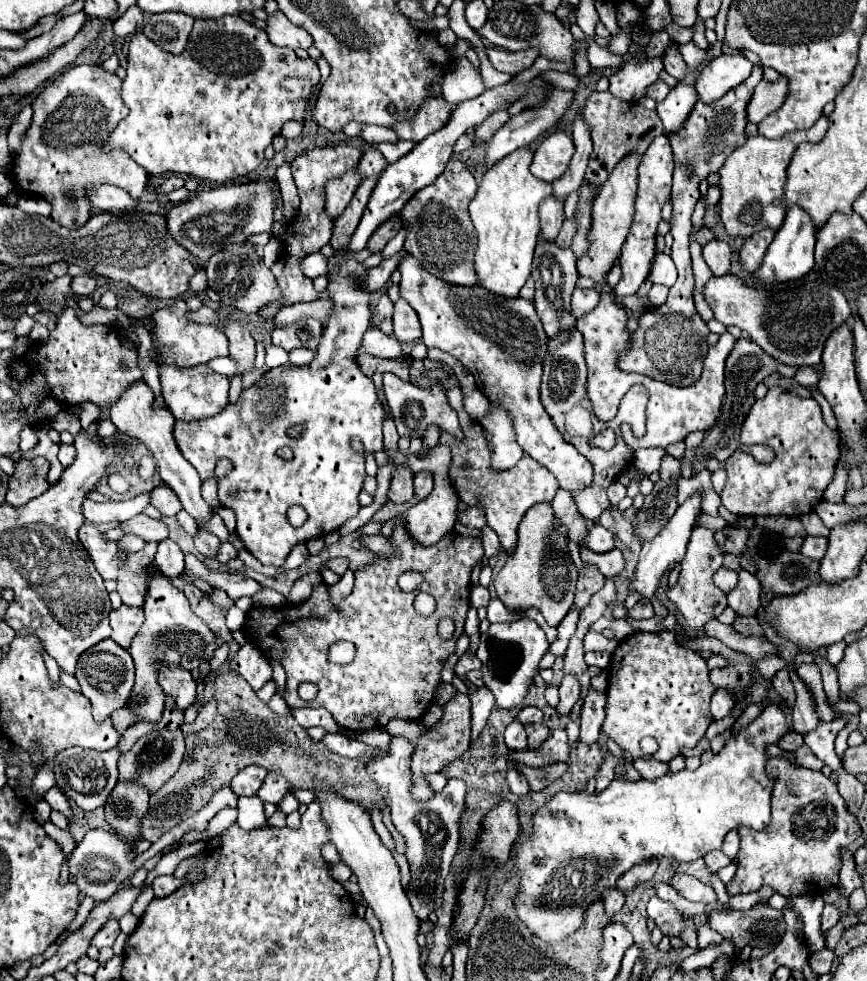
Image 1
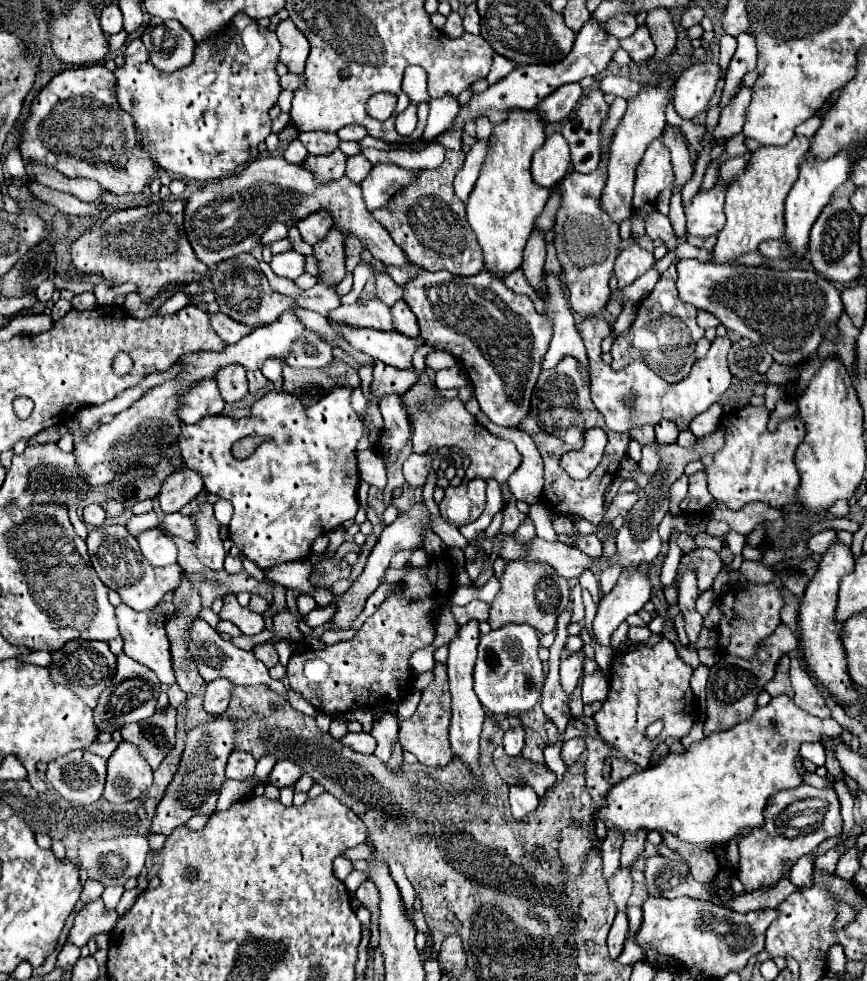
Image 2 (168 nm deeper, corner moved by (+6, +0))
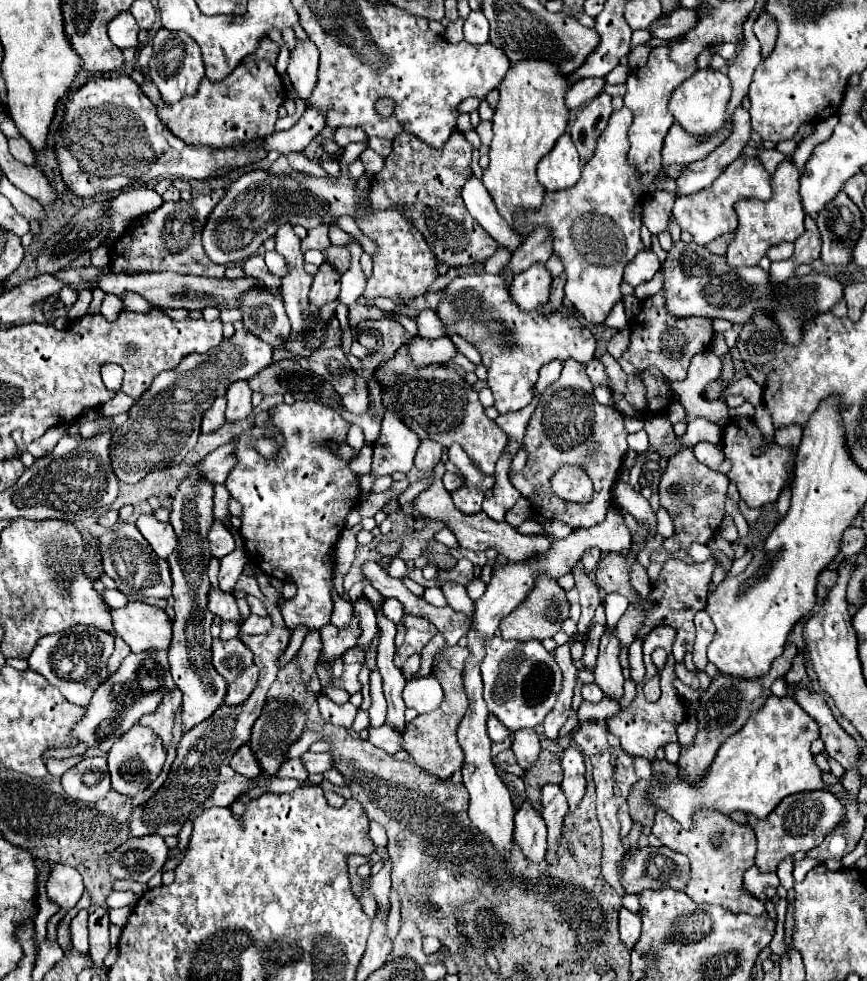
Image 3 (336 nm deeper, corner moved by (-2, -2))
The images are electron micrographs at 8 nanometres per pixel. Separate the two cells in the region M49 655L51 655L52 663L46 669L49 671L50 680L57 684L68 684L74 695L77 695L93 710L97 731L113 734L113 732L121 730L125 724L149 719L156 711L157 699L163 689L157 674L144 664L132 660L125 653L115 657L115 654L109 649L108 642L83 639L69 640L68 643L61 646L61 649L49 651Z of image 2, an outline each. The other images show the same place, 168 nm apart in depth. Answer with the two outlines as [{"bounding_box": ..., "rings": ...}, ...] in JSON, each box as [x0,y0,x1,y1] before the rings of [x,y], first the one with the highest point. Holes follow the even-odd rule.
[{"bounding_box":[46,640,117,709],"rings":[[[69,640],[61,649],[49,651],[52,663],[46,667],[50,680],[57,684],[68,684],[74,695],[85,702],[91,709],[97,704],[99,695],[105,687],[109,687],[110,680],[116,671],[117,657],[109,649],[109,643],[100,640]]]},{"bounding_box":[92,653,163,734],"rings":[[[125,653],[116,657],[116,671],[110,680],[109,687],[104,688],[104,691],[99,695],[97,704],[92,708],[97,731],[110,732],[111,734],[121,730],[125,724],[140,722],[140,720],[153,716],[159,693],[163,689],[157,674],[151,668],[132,660]]]}]

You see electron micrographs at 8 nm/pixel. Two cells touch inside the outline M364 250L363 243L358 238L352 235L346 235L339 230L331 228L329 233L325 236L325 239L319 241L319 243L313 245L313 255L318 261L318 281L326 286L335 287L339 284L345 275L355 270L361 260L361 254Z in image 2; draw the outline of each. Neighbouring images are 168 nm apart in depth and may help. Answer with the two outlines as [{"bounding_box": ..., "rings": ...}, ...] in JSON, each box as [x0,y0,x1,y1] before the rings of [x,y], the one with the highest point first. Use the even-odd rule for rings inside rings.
[{"bounding_box":[313,228,348,287],"rings":[[[331,228],[325,239],[313,245],[313,255],[318,261],[318,281],[326,286],[335,287],[348,270],[345,266],[344,241],[346,234]]]},{"bounding_box":[344,235,364,273],"rings":[[[346,235],[344,241],[345,248],[345,266],[348,272],[352,273],[356,266],[359,265],[361,254],[364,250],[363,243],[352,235]]]}]

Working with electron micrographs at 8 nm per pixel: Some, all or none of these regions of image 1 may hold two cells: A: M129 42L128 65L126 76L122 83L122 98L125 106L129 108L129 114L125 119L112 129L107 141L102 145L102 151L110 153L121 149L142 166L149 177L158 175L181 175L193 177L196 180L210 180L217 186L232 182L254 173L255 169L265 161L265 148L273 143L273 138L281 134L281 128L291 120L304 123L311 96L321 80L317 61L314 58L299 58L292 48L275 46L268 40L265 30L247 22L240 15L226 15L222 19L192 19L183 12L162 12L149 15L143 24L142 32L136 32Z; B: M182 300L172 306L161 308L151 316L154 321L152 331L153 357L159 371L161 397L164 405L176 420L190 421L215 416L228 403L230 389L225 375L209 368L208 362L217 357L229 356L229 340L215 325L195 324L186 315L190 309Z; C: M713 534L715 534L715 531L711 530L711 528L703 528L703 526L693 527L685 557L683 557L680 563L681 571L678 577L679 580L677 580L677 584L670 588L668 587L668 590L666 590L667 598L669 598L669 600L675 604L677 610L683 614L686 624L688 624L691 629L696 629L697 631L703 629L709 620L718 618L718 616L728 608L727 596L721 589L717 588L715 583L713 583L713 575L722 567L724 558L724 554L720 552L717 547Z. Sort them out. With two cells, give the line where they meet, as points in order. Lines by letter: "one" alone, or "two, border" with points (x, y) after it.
A: two, border (195, 19), (185, 47), (177, 54), (164, 50), (141, 33)
B: two, border (153, 335), (159, 344), (159, 354), (167, 363), (181, 367), (207, 365)
C: one

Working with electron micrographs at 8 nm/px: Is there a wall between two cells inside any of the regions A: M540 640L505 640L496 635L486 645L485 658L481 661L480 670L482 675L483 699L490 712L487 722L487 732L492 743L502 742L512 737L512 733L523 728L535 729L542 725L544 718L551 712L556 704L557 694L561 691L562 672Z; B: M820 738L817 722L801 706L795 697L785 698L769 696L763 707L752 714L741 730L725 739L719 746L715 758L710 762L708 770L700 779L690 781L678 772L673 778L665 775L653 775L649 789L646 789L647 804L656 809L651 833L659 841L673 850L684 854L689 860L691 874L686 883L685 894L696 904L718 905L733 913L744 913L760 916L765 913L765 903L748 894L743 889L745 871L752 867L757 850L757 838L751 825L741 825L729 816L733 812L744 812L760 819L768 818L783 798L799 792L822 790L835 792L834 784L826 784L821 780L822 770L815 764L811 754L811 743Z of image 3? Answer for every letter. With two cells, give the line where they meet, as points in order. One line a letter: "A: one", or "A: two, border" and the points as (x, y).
A: two, border (490, 714), (492, 713), (512, 732)
B: two, border (656, 809), (667, 813), (685, 829), (694, 826), (694, 817), (703, 808), (728, 817)

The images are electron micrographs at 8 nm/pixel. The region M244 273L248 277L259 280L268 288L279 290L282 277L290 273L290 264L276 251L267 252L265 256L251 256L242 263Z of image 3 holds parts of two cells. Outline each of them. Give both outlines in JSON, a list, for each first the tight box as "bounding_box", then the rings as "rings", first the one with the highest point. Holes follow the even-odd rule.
[{"bounding_box":[264,251,290,277],"rings":[[[276,251],[267,252],[264,256],[264,259],[271,274],[284,277],[290,273],[290,264],[287,263],[285,258],[281,256],[281,254],[278,254]]]},{"bounding_box":[242,256,282,290],"rings":[[[251,256],[251,258],[248,258],[247,261],[242,263],[242,268],[246,276],[259,280],[262,285],[266,285],[268,288],[275,290],[280,289],[282,277],[269,272],[269,268],[267,267],[263,256]]]}]

